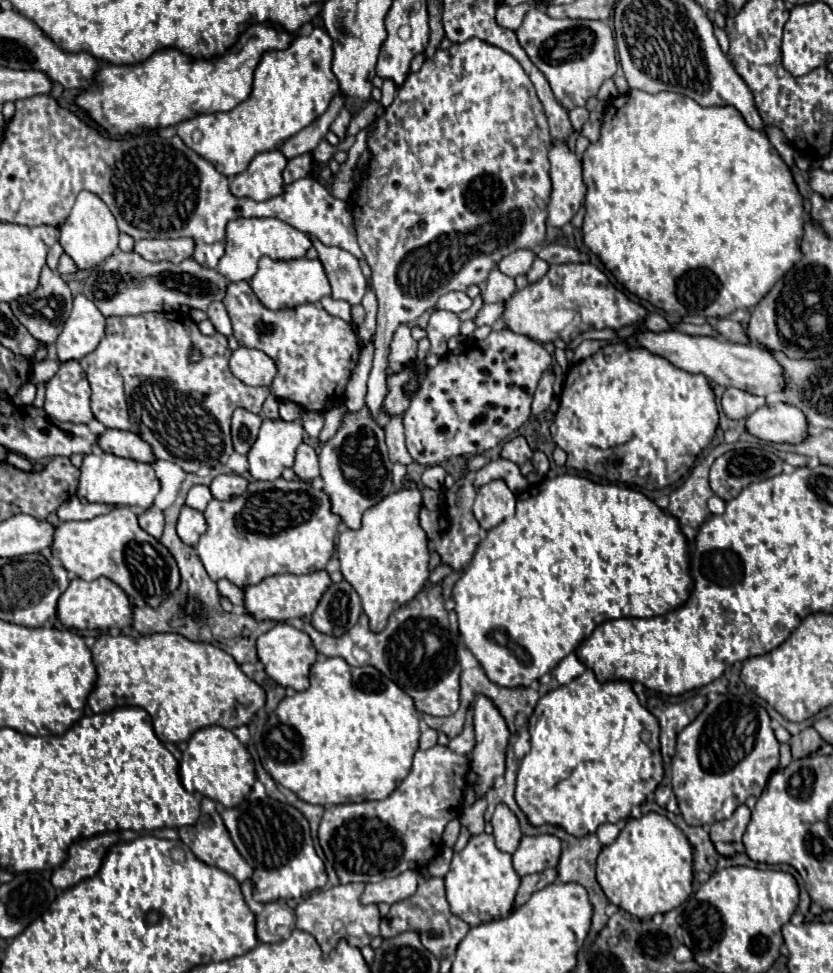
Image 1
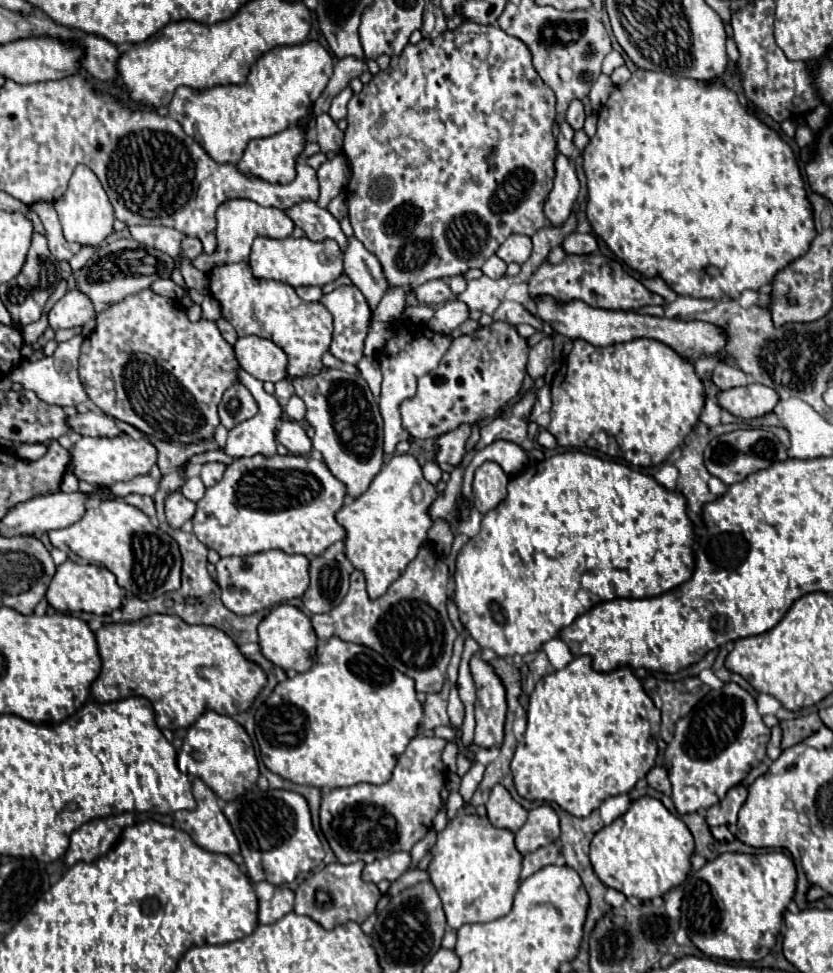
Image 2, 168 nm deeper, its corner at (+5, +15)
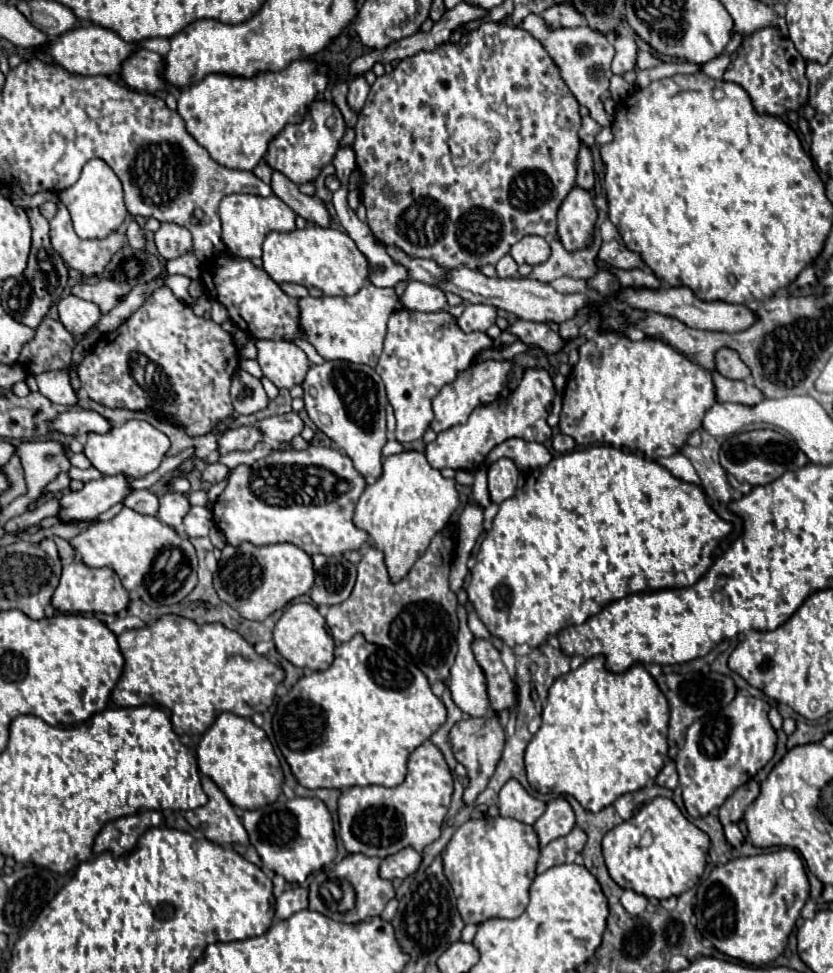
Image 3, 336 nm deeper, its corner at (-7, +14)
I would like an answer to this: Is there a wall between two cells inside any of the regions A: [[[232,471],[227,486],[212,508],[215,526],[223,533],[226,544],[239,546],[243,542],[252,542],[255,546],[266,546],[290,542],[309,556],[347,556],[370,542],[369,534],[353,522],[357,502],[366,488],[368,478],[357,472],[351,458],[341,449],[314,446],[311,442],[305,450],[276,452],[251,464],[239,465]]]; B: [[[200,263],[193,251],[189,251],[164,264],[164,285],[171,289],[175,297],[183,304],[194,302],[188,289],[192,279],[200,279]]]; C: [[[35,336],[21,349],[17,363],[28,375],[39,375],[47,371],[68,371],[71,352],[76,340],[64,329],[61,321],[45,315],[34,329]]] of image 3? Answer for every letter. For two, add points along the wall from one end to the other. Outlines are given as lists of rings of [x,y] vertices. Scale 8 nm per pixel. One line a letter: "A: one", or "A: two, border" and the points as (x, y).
A: one
B: two, border (164, 274), (180, 274), (191, 279)
C: one

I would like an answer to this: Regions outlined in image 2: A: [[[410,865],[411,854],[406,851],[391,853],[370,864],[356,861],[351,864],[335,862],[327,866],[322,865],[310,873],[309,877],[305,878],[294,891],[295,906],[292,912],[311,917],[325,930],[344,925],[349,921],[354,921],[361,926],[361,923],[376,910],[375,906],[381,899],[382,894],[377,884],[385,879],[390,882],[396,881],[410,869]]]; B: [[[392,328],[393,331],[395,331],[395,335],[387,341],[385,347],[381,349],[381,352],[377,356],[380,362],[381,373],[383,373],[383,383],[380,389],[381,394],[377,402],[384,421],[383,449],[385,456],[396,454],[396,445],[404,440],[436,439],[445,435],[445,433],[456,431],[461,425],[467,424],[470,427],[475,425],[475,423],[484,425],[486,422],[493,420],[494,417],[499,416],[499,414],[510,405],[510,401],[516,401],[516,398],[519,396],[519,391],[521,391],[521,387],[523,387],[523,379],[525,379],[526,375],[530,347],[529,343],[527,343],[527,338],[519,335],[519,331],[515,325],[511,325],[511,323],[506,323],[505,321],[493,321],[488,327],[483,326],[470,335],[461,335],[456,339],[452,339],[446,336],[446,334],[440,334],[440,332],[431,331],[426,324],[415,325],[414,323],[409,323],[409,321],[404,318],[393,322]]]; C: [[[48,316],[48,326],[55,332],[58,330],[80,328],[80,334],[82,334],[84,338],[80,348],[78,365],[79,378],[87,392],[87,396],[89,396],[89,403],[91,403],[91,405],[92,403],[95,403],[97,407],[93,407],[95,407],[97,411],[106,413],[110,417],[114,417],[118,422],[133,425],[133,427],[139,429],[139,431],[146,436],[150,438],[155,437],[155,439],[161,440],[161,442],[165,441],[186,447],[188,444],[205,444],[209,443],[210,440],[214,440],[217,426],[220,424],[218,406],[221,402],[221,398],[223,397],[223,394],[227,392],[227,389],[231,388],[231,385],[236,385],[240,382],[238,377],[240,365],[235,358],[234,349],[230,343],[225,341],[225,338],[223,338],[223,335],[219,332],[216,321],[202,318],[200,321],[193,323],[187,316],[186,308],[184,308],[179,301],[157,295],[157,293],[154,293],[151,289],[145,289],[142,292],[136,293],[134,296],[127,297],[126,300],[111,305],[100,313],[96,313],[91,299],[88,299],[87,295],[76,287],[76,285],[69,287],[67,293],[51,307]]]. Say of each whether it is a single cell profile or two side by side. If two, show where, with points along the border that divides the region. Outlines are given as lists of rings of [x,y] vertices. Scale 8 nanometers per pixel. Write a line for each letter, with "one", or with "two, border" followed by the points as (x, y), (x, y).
A: two, border (366, 864), (361, 869), (361, 878), (364, 882), (374, 882), (376, 884)
B: two, border (452, 339), (435, 367), (417, 381), (414, 394), (398, 405), (402, 426), (411, 439)
C: two, border (96, 313), (95, 326), (84, 337)

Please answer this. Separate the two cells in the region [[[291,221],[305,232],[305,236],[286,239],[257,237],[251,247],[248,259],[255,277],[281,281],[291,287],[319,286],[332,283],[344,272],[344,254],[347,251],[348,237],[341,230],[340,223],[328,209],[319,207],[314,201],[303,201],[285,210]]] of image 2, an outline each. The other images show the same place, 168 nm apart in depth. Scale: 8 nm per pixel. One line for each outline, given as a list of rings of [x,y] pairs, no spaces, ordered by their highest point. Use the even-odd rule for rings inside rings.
[[[303,201],[285,210],[285,213],[311,241],[332,240],[343,254],[347,251],[348,237],[341,230],[339,221],[329,213],[328,209],[319,207],[314,201]]]
[[[291,236],[286,239],[257,237],[252,243],[248,263],[255,277],[281,281],[293,288],[299,286],[323,287],[345,273],[344,254],[339,250],[335,241],[313,242],[307,236],[300,238]]]

